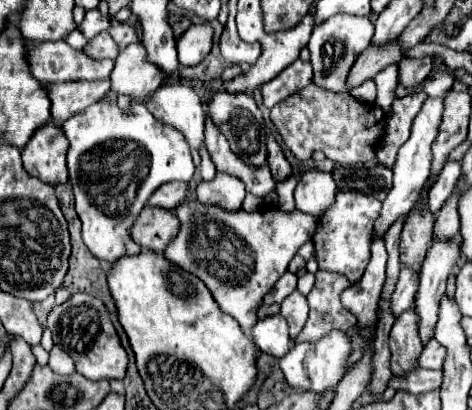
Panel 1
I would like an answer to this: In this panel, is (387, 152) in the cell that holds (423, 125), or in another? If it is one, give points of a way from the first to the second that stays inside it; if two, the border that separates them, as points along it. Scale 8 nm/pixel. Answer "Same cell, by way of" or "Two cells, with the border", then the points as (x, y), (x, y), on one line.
Two cells, with the border (392, 169), (400, 148), (410, 137), (414, 118), (420, 112), (421, 105), (429, 97)

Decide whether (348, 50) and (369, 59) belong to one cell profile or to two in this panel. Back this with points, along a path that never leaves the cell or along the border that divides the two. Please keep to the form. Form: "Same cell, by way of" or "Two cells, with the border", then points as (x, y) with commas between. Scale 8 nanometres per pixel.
Two cells, with the border (348, 91), (346, 81), (349, 71), (351, 71), (351, 67), (355, 64), (356, 58), (366, 48), (368, 48), (368, 46), (370, 46), (371, 43)

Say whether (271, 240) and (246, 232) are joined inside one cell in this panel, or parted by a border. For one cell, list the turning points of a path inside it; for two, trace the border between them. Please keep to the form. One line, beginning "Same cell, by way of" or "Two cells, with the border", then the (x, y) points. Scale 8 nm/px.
Same cell, by way of (259, 236)

